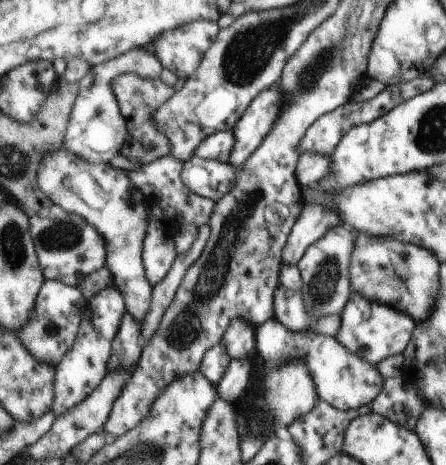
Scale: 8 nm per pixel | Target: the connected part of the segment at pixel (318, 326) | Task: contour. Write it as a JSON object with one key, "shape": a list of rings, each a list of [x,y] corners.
{"shape":[[[294,264],[283,266],[279,271],[274,307],[274,318],[292,332],[310,331],[335,337],[341,325],[341,316],[314,318],[304,308],[302,278],[298,266],[294,266]]]}

